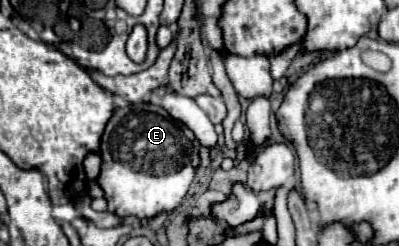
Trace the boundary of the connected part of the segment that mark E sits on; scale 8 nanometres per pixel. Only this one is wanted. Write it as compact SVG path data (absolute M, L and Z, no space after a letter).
M143 103L115 111L103 133L101 159L103 165L97 183L105 193L109 211L123 219L129 215L137 219L151 219L161 213L171 213L183 201L193 181L195 167L199 165L199 141L183 123L175 121L163 107Z

